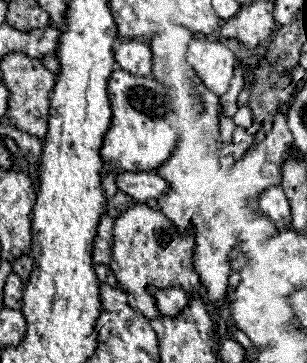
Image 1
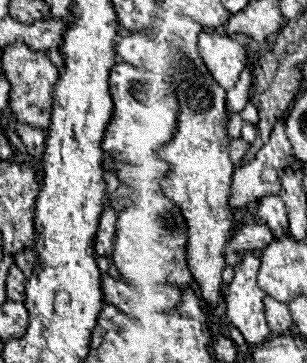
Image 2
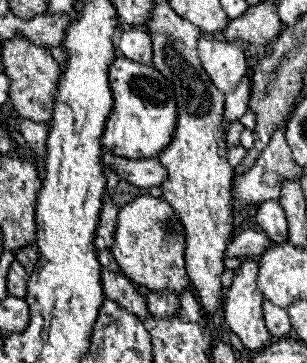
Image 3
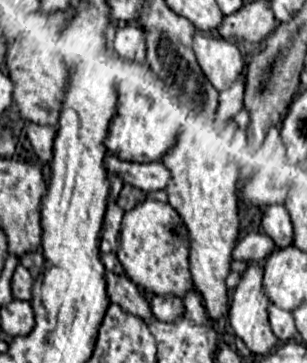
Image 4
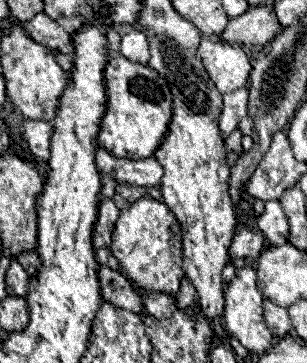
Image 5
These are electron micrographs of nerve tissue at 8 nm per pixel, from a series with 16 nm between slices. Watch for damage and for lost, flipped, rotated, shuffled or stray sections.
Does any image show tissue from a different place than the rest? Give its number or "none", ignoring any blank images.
none

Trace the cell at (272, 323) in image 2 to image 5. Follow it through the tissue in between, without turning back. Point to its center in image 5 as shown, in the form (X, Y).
(277, 316)

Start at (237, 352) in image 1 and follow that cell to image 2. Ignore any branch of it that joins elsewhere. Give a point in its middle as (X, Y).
(226, 351)

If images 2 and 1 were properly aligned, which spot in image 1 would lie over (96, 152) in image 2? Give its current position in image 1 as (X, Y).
(93, 159)

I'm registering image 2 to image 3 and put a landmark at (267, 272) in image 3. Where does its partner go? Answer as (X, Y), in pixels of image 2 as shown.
(268, 267)

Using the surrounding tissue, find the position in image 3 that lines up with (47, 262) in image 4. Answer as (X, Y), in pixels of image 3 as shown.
(42, 258)

